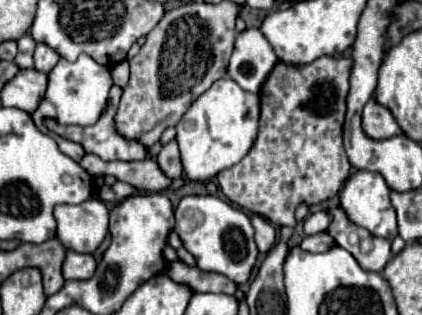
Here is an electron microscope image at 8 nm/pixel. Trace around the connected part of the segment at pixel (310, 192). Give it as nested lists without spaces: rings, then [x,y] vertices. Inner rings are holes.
[[[321,56],[311,64],[287,64],[281,60],[277,62],[259,92],[261,118],[253,148],[241,162],[217,174],[221,192],[233,204],[263,216],[273,226],[295,226],[295,210],[299,204],[317,206],[341,192],[345,180],[351,174],[351,164],[343,150],[343,120],[347,112],[351,70],[353,58],[335,56]]]

